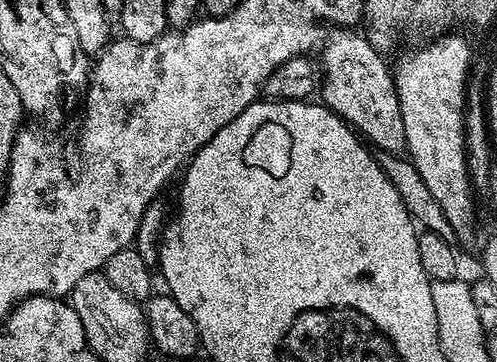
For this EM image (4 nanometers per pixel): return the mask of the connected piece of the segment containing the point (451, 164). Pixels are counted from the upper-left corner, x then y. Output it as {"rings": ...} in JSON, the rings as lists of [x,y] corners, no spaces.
{"rings":[[[439,35],[428,45],[419,45],[416,49],[411,49],[407,54],[400,57],[399,62],[394,62],[393,76],[395,86],[397,87],[397,99],[401,103],[401,119],[405,119],[405,139],[407,147],[405,150],[406,156],[413,163],[413,167],[417,167],[417,171],[421,175],[421,180],[425,182],[425,187],[429,187],[433,199],[437,199],[437,203],[441,203],[441,211],[445,211],[445,219],[449,219],[449,223],[453,227],[456,238],[461,242],[471,241],[475,237],[475,201],[477,202],[476,194],[473,192],[471,184],[471,170],[467,168],[467,134],[465,132],[465,110],[467,108],[467,82],[469,80],[469,72],[467,68],[471,65],[471,45],[463,37],[451,37],[455,35]]]}

